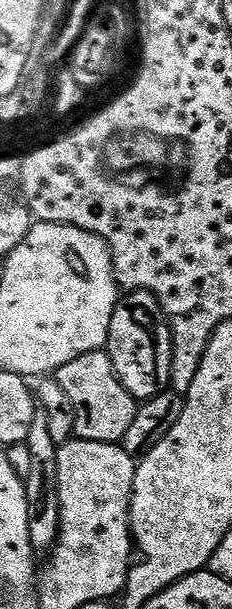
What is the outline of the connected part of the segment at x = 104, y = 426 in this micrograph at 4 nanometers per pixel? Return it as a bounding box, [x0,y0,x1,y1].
[55,352,139,443]

